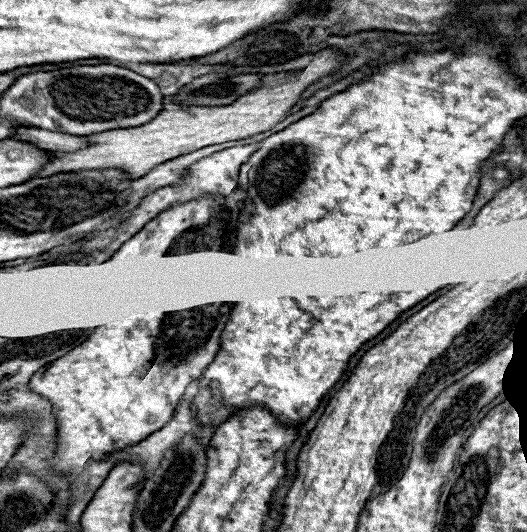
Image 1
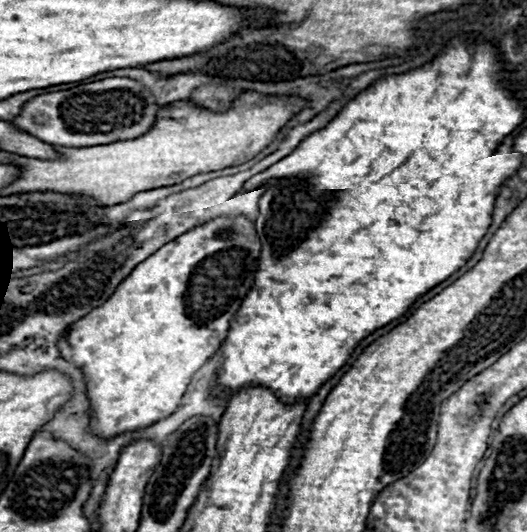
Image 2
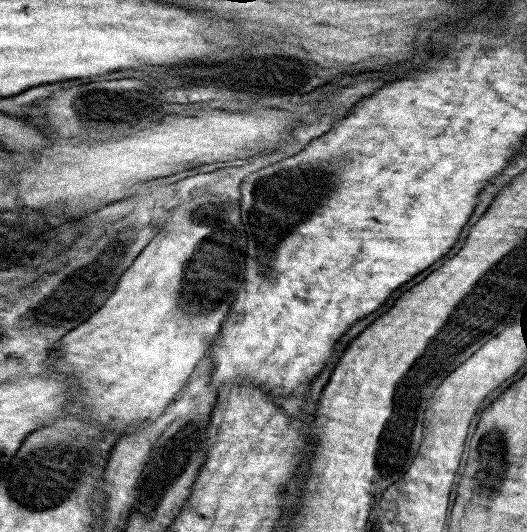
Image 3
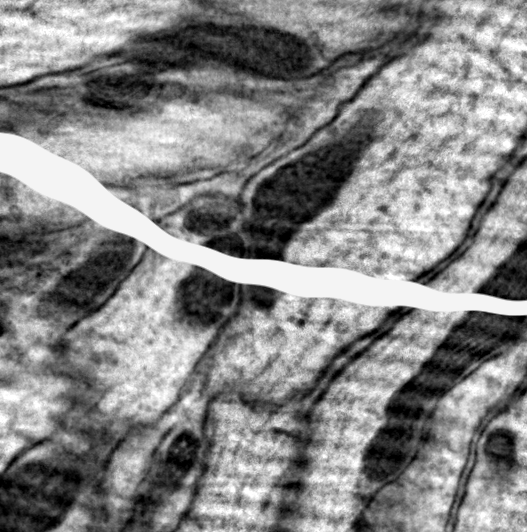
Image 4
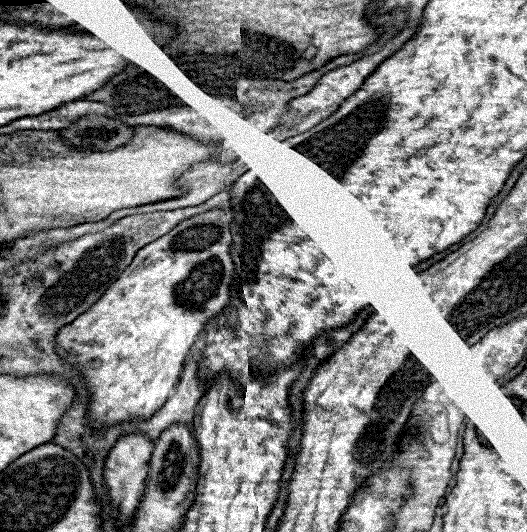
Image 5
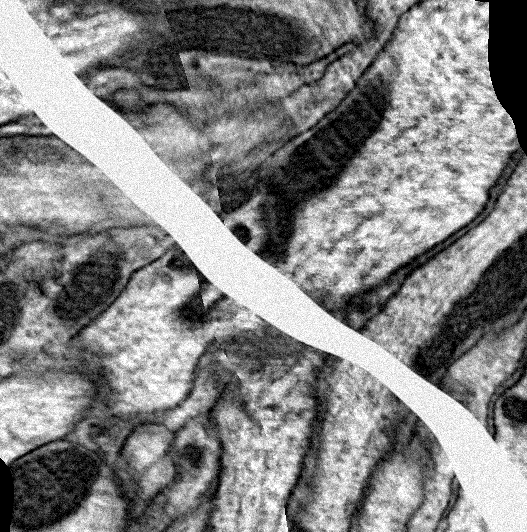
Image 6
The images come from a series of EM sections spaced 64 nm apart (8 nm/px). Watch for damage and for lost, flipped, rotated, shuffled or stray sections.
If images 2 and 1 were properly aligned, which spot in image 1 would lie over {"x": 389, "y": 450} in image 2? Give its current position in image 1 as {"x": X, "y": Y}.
{"x": 377, "y": 465}

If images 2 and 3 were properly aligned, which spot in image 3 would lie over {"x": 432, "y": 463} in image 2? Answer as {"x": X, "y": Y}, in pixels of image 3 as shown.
{"x": 418, "y": 467}

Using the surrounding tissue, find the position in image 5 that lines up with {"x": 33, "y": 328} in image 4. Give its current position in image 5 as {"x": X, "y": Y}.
{"x": 14, "y": 341}

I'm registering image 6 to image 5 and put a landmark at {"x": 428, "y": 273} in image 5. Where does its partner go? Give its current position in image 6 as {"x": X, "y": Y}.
{"x": 429, "y": 266}

